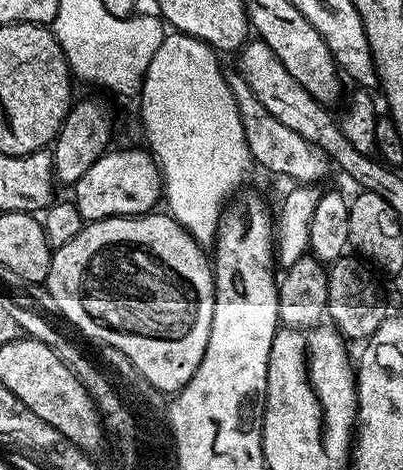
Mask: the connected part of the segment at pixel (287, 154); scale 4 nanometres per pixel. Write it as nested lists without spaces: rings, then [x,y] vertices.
[[[238,74],[227,76],[227,85],[231,87],[233,98],[239,107],[241,116],[241,126],[245,130],[245,142],[251,151],[252,161],[263,168],[268,168],[271,172],[276,172],[279,176],[288,176],[296,185],[318,185],[318,180],[322,178],[329,167],[329,159],[326,153],[315,144],[310,144],[300,134],[295,134],[293,130],[284,123],[273,118],[261,102],[257,102],[257,94],[249,90],[249,86],[243,81],[243,77]]]

